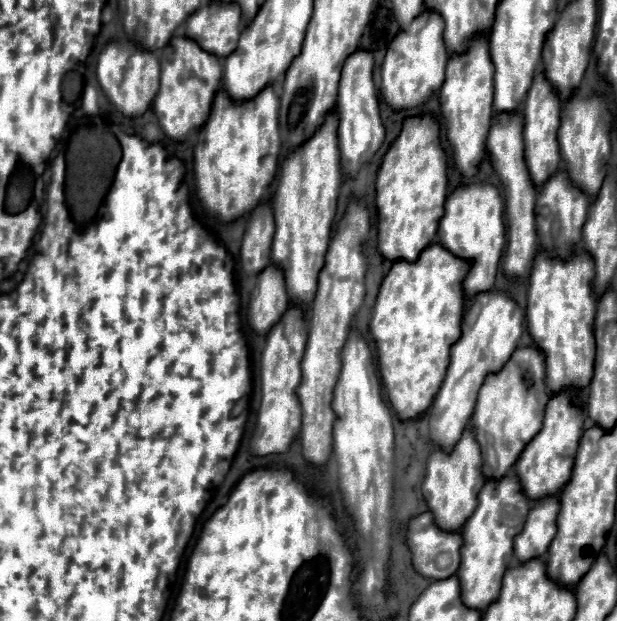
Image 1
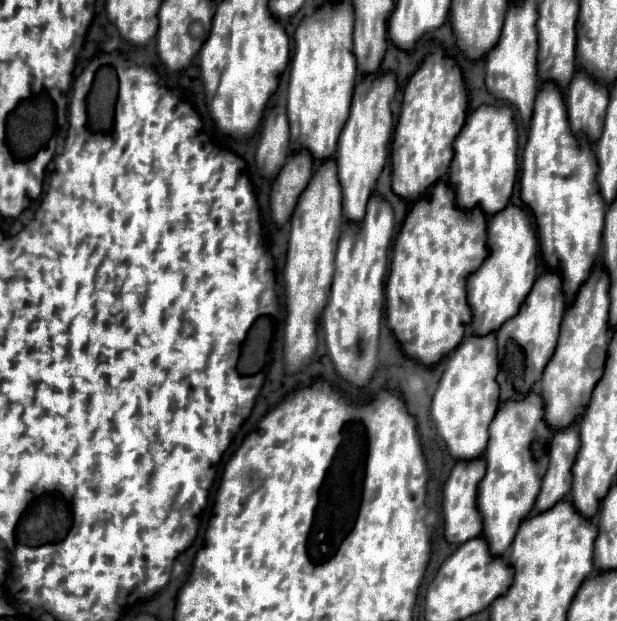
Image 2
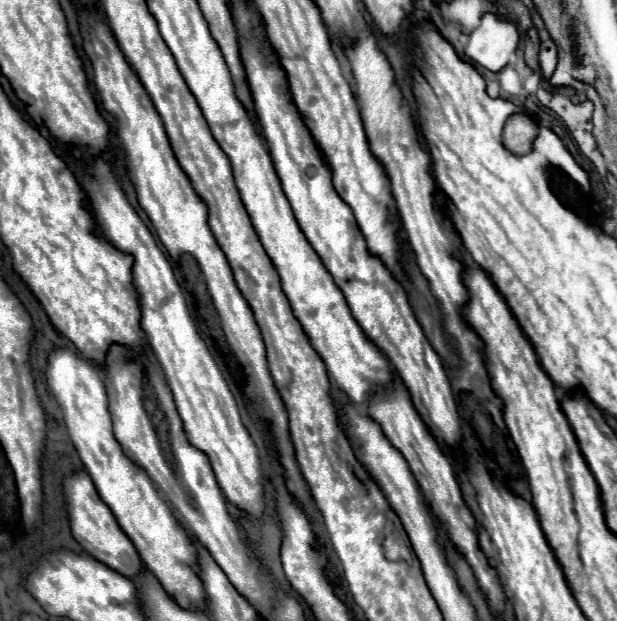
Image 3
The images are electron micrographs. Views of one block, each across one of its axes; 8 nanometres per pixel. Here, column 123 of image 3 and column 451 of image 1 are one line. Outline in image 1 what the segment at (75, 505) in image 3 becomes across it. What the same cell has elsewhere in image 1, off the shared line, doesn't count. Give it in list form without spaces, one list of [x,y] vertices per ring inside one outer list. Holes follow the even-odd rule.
[[[424,512],[418,518],[414,518],[410,522],[408,528],[408,546],[412,550],[412,564],[414,568],[432,580],[444,580],[444,576],[452,576],[456,574],[458,566],[460,566],[460,548],[464,544],[462,538],[462,530],[456,532],[444,532],[434,524],[434,514],[432,512]]]

